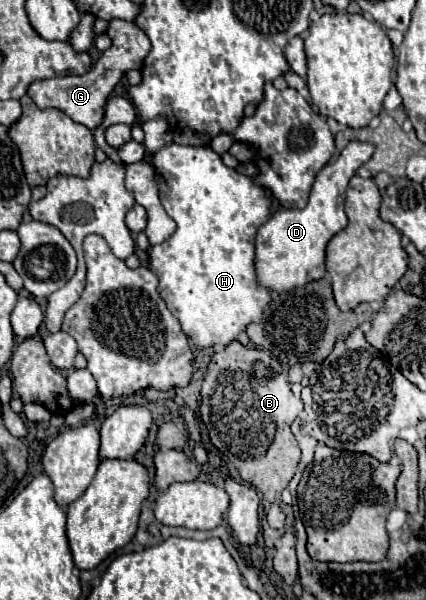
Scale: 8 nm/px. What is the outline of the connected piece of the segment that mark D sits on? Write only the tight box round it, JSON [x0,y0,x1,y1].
[255,142,373,292]

